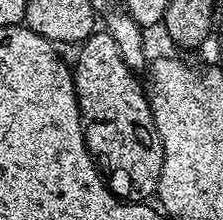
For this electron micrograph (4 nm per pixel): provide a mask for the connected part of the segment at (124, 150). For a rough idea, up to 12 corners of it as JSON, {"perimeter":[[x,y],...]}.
{"perimeter":[[106,30],[73,61],[83,139],[124,202],[156,193],[148,91]]}

